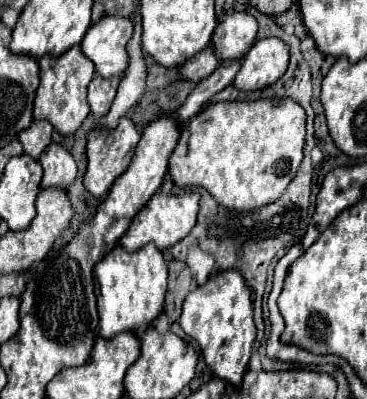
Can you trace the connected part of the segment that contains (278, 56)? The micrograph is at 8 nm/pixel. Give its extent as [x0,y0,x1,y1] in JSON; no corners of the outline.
[234,38,288,90]

